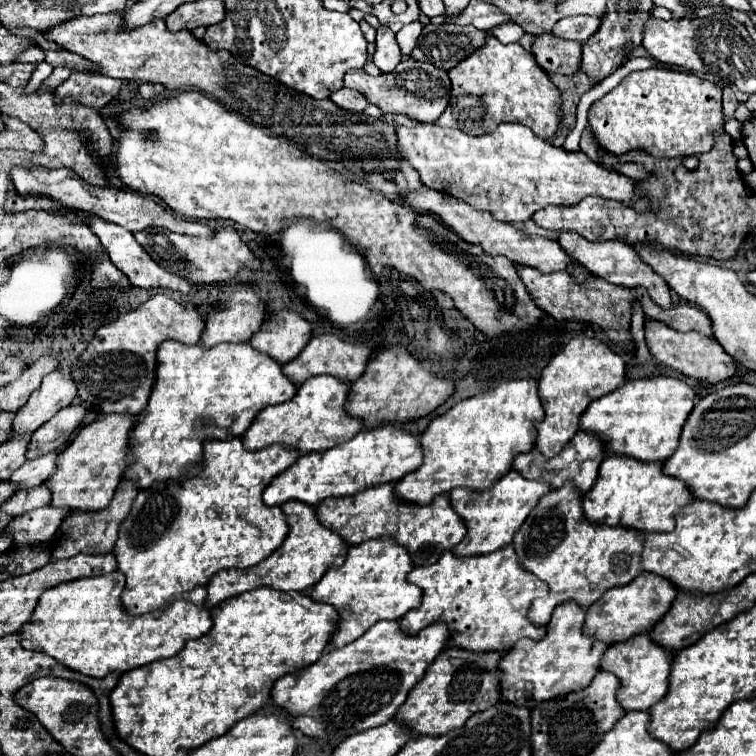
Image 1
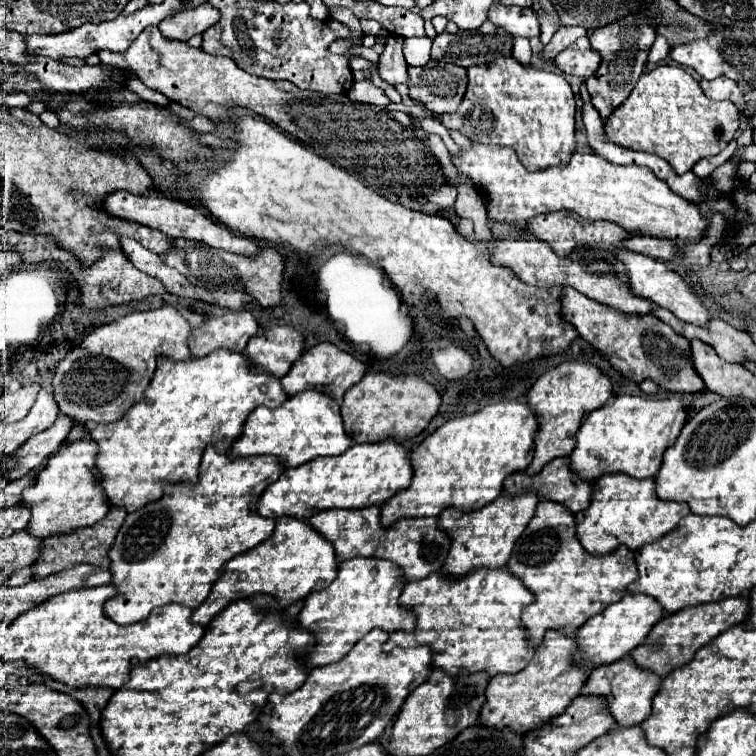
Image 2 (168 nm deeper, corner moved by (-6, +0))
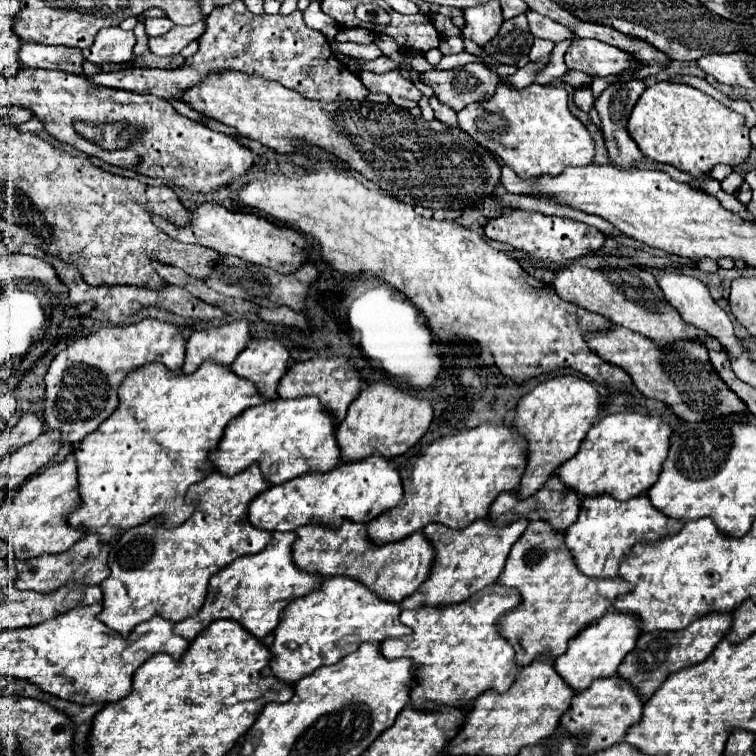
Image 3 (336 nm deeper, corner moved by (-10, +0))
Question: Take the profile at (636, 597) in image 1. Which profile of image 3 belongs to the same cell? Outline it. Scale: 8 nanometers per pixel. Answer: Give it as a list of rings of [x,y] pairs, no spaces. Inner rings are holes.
[[[608,611],[604,617],[588,625],[584,631],[580,631],[580,635],[576,635],[568,643],[568,651],[554,661],[554,669],[568,683],[570,689],[584,691],[590,687],[592,681],[600,677],[612,677],[612,673],[616,673],[626,653],[634,649],[638,635],[640,635],[640,621],[636,621],[636,617],[628,613]]]

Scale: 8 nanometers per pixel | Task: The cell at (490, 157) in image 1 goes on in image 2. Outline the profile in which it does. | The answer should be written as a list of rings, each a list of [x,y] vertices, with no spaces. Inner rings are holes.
[[[472,143],[470,149],[460,149],[458,155],[452,155],[452,163],[460,175],[466,175],[472,179],[472,185],[484,199],[488,217],[492,221],[528,223],[538,215],[554,213],[560,209],[570,209],[570,211],[576,211],[580,217],[588,217],[594,221],[596,219],[614,221],[624,229],[642,231],[642,235],[684,239],[690,243],[700,241],[706,229],[706,221],[700,215],[700,211],[696,211],[696,207],[690,201],[672,193],[670,187],[664,181],[660,181],[648,167],[640,167],[640,165],[622,167],[622,165],[614,165],[604,159],[598,159],[598,155],[594,153],[588,153],[588,155],[574,153],[570,157],[568,167],[546,167],[538,171],[528,171],[510,147],[492,147],[492,145],[482,145],[482,143]]]

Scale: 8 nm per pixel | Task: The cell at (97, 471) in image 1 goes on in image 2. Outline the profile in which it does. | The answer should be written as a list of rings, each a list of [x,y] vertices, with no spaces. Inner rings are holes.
[[[80,439],[62,447],[48,459],[46,467],[36,477],[36,485],[26,489],[20,499],[20,503],[28,503],[32,507],[32,519],[28,523],[32,535],[40,535],[44,539],[56,533],[94,525],[106,517],[110,503],[102,489],[102,477],[96,471],[96,457],[96,441]]]

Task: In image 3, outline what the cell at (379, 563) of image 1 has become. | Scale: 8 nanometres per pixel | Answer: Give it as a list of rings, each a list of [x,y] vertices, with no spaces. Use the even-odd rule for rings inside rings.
[[[326,577],[324,583],[320,585],[320,589],[296,599],[294,603],[290,603],[284,609],[278,627],[274,629],[274,643],[270,647],[272,661],[264,669],[264,675],[274,675],[276,679],[292,685],[298,679],[312,673],[314,669],[340,661],[348,653],[356,651],[356,647],[360,647],[362,643],[382,643],[386,639],[398,639],[398,637],[412,635],[412,629],[402,625],[398,615],[400,615],[398,603],[388,603],[388,601],[378,599],[362,583],[358,583],[350,577]]]

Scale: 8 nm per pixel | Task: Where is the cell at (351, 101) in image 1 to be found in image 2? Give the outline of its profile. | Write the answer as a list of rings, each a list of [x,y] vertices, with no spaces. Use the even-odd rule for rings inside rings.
[[[364,81],[364,83],[354,83],[352,89],[348,91],[348,97],[352,101],[362,101],[362,103],[370,103],[370,105],[388,105],[388,97],[378,89],[374,87],[370,81]]]

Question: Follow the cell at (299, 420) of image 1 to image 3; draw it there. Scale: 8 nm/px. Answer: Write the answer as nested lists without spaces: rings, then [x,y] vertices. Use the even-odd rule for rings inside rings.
[[[316,397],[296,401],[266,401],[238,415],[224,431],[224,439],[212,451],[210,461],[222,475],[236,475],[248,465],[258,463],[266,483],[280,485],[312,471],[330,471],[340,463],[334,419],[324,411]]]

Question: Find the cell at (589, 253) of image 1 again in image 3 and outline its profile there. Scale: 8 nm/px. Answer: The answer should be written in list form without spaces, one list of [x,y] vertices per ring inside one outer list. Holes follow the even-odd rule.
[[[660,271],[660,273],[656,273],[656,281],[660,283],[660,289],[664,291],[666,299],[676,307],[676,311],[680,313],[680,317],[682,317],[686,323],[690,323],[690,325],[694,325],[696,329],[702,329],[702,331],[706,331],[710,337],[718,339],[720,345],[722,345],[732,357],[740,357],[740,355],[744,353],[744,343],[734,335],[734,327],[732,327],[730,317],[728,317],[726,311],[722,311],[722,309],[718,307],[718,303],[710,297],[710,293],[708,293],[708,289],[706,289],[706,285],[704,285],[702,281],[698,281],[696,277],[680,275],[680,273],[676,273],[676,271],[670,271],[670,273]]]

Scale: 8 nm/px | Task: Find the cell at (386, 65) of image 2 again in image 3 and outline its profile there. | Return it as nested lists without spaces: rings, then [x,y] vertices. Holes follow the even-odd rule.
[[[396,69],[386,71],[382,75],[376,75],[376,73],[370,73],[370,71],[362,71],[360,79],[372,93],[386,93],[390,97],[390,101],[396,103],[402,109],[418,107],[418,101],[422,97],[422,93],[414,87],[414,83],[402,79]]]

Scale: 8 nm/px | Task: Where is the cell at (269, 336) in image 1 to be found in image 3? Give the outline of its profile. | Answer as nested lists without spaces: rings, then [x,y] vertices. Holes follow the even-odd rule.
[[[250,339],[230,369],[238,377],[256,383],[258,393],[272,401],[278,399],[276,387],[286,373],[288,357],[286,347],[278,339]]]

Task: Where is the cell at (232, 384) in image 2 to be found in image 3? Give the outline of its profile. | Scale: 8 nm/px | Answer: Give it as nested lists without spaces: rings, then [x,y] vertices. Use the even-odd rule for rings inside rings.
[[[212,361],[202,363],[190,375],[170,373],[162,365],[144,365],[136,373],[126,375],[118,389],[118,399],[116,411],[74,451],[80,505],[66,515],[70,527],[96,533],[102,541],[120,539],[124,531],[148,523],[148,519],[158,515],[164,527],[182,525],[194,511],[194,505],[184,505],[184,495],[192,483],[198,483],[212,471],[208,455],[220,443],[226,425],[252,405],[264,403],[264,397],[260,397],[252,383],[234,375],[230,367]]]

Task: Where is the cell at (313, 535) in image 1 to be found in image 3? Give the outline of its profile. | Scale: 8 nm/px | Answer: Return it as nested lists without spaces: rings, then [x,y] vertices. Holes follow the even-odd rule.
[[[272,533],[272,541],[266,545],[264,551],[248,557],[240,557],[224,571],[216,573],[210,579],[208,595],[198,611],[198,615],[188,617],[174,625],[174,633],[184,637],[186,641],[192,641],[204,627],[208,627],[212,621],[218,619],[234,619],[238,621],[246,631],[256,635],[256,639],[264,639],[268,633],[272,633],[278,625],[280,613],[292,603],[294,599],[308,595],[308,591],[314,591],[320,587],[322,579],[316,575],[308,575],[304,571],[298,571],[298,567],[292,563],[292,543],[294,533]]]

